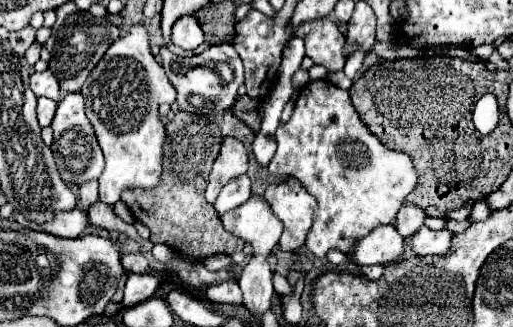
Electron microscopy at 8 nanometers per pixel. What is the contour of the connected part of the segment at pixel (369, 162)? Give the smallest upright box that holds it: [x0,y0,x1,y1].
[268,80,418,258]

